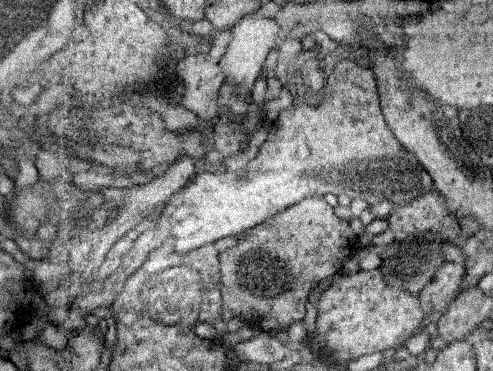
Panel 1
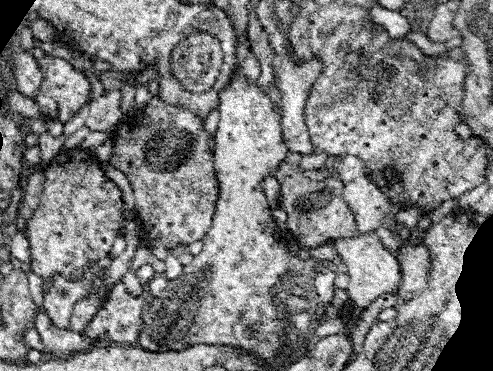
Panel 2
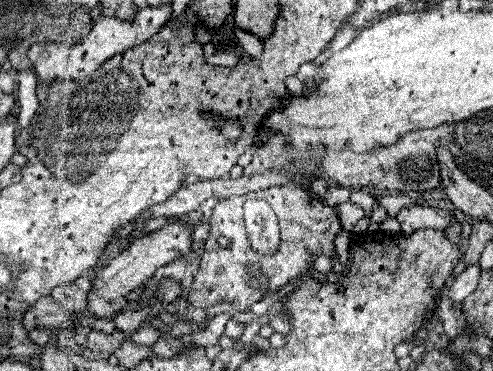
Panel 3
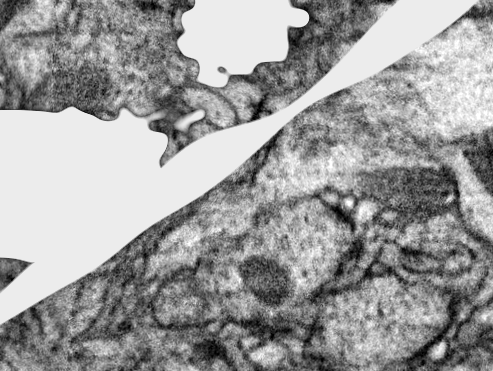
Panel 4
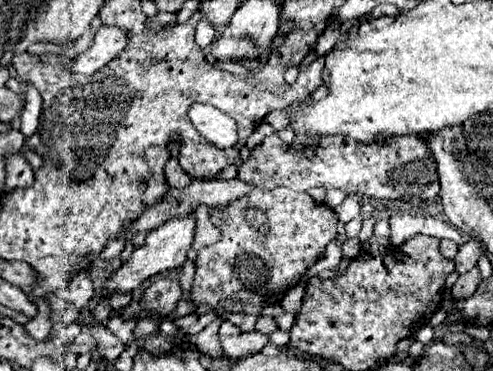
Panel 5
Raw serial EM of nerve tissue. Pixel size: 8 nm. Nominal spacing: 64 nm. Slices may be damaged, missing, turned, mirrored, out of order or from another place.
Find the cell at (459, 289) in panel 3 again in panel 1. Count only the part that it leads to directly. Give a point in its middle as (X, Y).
(481, 249)

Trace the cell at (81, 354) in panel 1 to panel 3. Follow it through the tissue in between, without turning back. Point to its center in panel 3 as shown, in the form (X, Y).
(129, 355)

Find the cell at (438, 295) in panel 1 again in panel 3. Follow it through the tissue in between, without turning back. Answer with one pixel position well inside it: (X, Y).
(481, 233)

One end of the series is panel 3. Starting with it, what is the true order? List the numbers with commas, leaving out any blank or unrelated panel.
3, 5, 4, 2, 1

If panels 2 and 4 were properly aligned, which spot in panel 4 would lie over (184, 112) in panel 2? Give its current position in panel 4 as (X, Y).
(229, 286)

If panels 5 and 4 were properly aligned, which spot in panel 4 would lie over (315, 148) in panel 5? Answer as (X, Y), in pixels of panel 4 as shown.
(322, 143)

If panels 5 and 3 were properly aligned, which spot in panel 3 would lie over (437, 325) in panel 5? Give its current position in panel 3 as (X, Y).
(431, 332)

